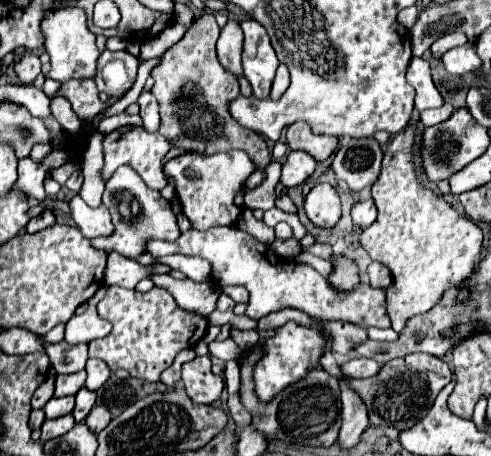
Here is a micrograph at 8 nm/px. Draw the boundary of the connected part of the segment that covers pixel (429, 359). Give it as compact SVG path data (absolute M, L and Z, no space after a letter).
M409 354L387 362L373 378L347 378L345 382L361 396L363 404L367 406L371 426L393 426L397 430L407 430L423 420L423 416L427 416L437 394L443 390L445 384L451 382L451 376L453 374L449 366L441 358L431 354Z

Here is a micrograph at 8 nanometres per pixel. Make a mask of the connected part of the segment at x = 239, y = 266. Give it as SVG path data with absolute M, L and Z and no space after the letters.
M215 226L207 232L191 230L179 236L175 242L153 240L147 244L147 252L153 256L169 256L169 254L185 254L185 256L199 256L211 262L211 282L219 288L225 286L245 286L249 290L249 308L247 316L259 320L271 312L279 312L285 308L297 308L307 312L311 318L321 318L323 322L329 320L343 320L357 326L373 326L373 328L391 328L391 320L385 308L385 292L373 288L365 282L359 282L353 290L337 290L331 288L329 280L321 276L309 264L297 264L293 260L279 260L279 256L267 244L259 244L253 236L243 232L235 226Z

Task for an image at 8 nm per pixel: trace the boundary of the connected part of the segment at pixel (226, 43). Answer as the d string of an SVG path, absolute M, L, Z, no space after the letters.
M229 20L217 40L217 56L223 68L227 68L227 72L231 72L235 78L243 76L241 50L243 50L243 32L239 28L239 22Z

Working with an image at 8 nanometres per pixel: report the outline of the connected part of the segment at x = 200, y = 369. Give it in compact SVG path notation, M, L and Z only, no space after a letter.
M197 356L183 364L183 384L187 396L195 404L213 404L225 388L225 378L223 374L211 372L209 356Z

